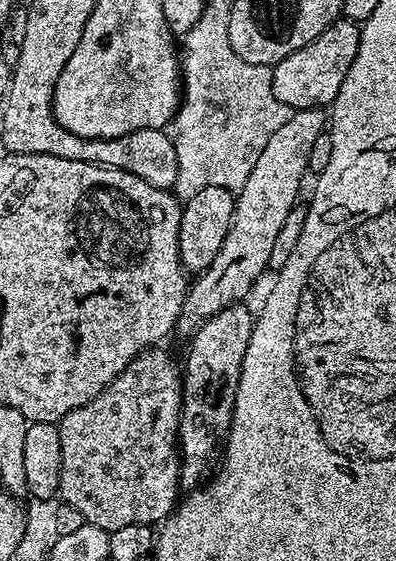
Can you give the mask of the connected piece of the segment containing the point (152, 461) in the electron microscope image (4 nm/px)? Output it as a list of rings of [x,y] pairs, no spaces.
[[[152,347],[138,353],[89,403],[69,411],[57,422],[61,435],[61,483],[58,496],[71,504],[84,517],[86,524],[101,527],[106,533],[141,523],[152,527],[166,521],[174,513],[181,497],[179,484],[179,420],[183,406],[183,374],[181,365],[164,347]]]

